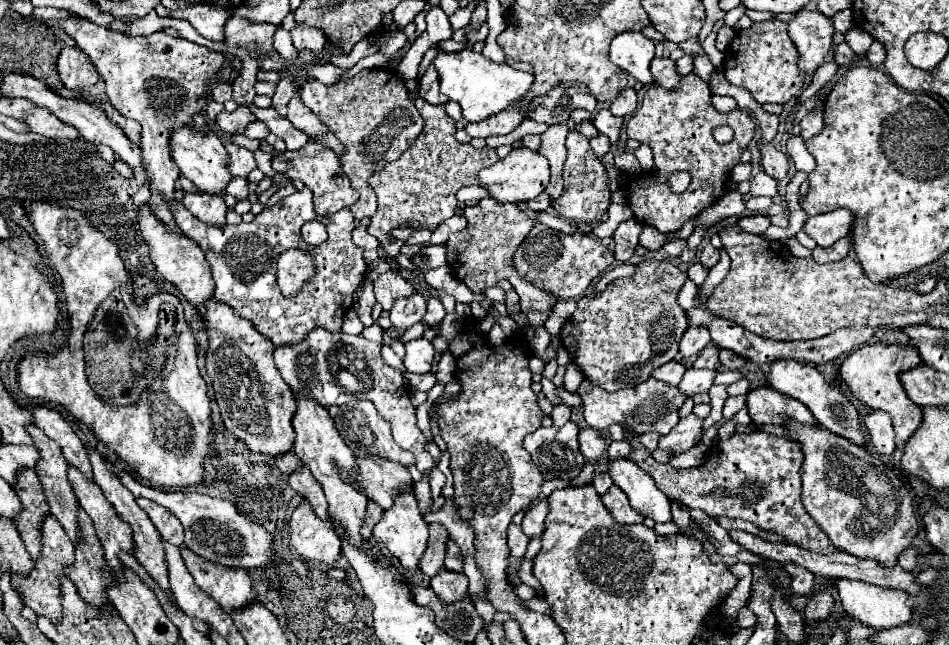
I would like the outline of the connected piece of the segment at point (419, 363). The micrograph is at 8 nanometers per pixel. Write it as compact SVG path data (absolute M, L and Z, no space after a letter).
M412 340L406 346L406 356L404 356L404 366L408 372L414 374L426 374L432 368L432 360L434 360L434 346L426 340Z

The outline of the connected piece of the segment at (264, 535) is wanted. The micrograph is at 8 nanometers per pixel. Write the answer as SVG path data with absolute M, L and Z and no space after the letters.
M114 464L112 470L116 472L120 482L134 496L144 496L148 500L154 500L156 504L166 506L174 516L180 518L180 524L184 526L184 544L192 552L196 552L198 556L202 556L206 560L212 558L212 562L218 562L222 566L243 568L245 570L264 567L274 560L274 536L270 532L266 532L260 524L254 524L248 518L240 516L230 502L220 500L220 498L210 498L210 496L190 492L190 490L164 492L164 490L144 486L138 480L134 480L124 470L122 464Z

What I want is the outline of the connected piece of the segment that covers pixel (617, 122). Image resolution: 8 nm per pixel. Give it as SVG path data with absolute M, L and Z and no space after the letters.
M600 110L594 118L594 126L598 128L598 132L602 132L604 136L610 138L612 146L618 146L618 138L620 138L620 128L622 128L622 118L612 116L610 110Z

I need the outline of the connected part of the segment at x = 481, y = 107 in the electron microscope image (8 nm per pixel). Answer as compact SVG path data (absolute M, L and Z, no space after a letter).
M466 48L462 52L454 52L454 54L440 52L434 58L434 66L438 68L438 74L440 74L442 92L452 102L460 104L462 114L468 122L482 122L504 110L516 110L524 118L530 118L532 108L530 108L530 104L522 104L522 96L526 96L528 90L532 88L532 74L514 70L506 62L496 64L496 62L484 58L482 52L476 52L470 48Z

